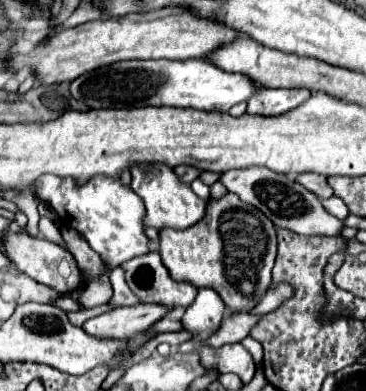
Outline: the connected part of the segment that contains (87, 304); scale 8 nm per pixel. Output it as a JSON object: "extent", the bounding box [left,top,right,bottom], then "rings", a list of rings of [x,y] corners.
{"extent":[79,265,113,309],"rings":[[[107,265],[105,271],[91,279],[91,283],[87,285],[87,289],[79,295],[79,303],[85,307],[85,309],[91,309],[91,307],[97,307],[97,305],[103,305],[111,299],[113,295],[113,287],[111,287],[111,281],[109,281],[109,273],[111,273],[111,267]]]}

